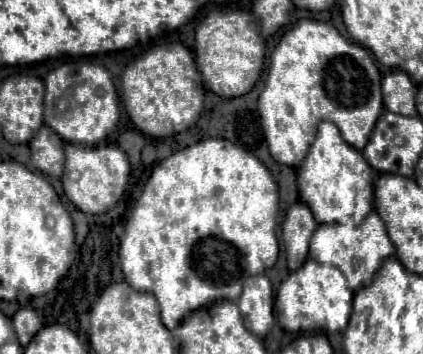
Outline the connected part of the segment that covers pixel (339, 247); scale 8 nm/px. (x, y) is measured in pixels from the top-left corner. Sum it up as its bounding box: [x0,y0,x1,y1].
[308,212,396,290]

